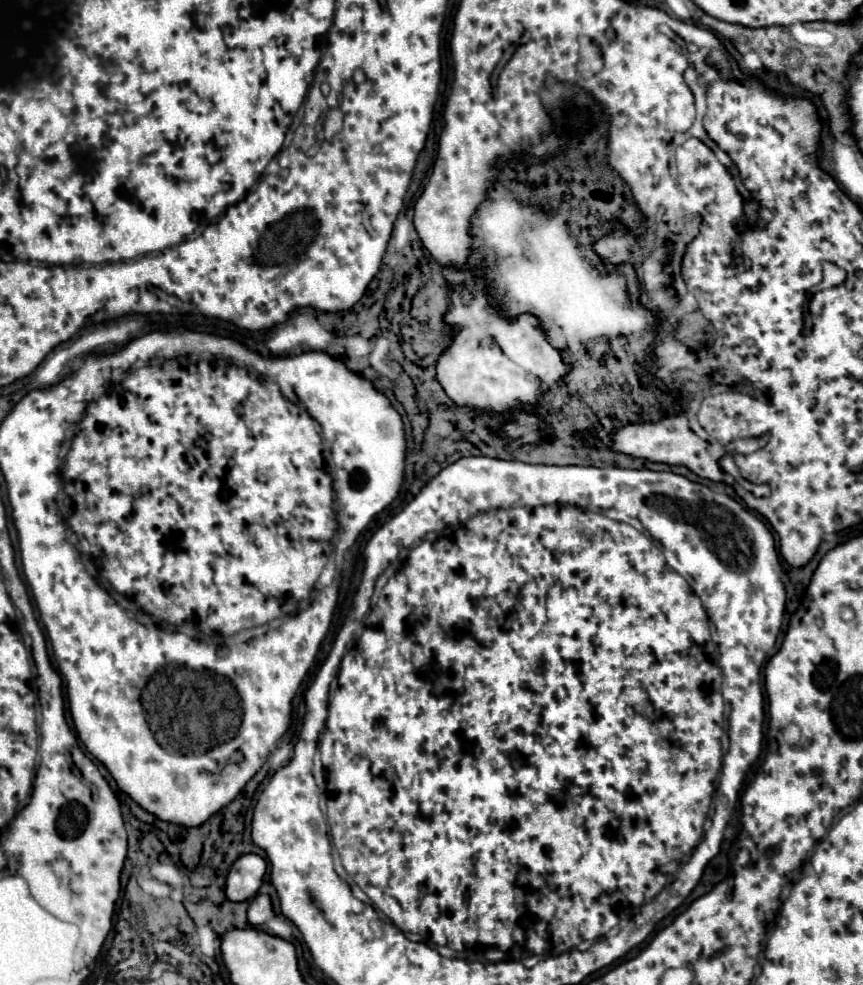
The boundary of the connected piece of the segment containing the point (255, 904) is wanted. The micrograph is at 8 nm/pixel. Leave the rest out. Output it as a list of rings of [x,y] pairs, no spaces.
[[[256,895],[250,901],[248,907],[248,921],[250,925],[264,925],[266,921],[270,921],[274,917],[274,909],[272,909],[272,901],[268,895]]]

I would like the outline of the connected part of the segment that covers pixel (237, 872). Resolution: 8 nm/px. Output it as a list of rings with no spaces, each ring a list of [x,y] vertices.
[[[242,855],[228,871],[226,897],[230,901],[246,901],[254,897],[266,875],[266,861],[260,855]]]

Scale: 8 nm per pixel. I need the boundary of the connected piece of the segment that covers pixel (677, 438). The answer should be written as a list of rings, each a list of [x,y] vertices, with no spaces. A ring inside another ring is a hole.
[[[664,417],[660,421],[648,423],[630,423],[628,427],[620,427],[620,431],[612,431],[612,443],[608,443],[612,451],[620,451],[648,461],[660,461],[668,465],[684,465],[692,473],[713,481],[713,473],[718,471],[718,457],[722,445],[712,445],[702,441],[690,427],[686,417]]]

